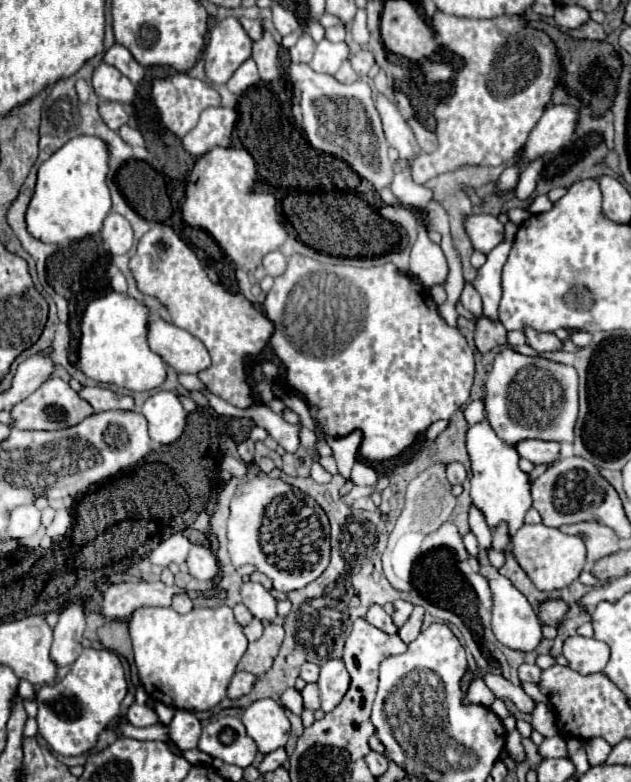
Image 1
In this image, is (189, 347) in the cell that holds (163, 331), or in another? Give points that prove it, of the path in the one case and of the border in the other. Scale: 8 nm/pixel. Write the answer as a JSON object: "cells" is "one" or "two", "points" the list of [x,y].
{"cells":"one","points":[[176,334]]}

